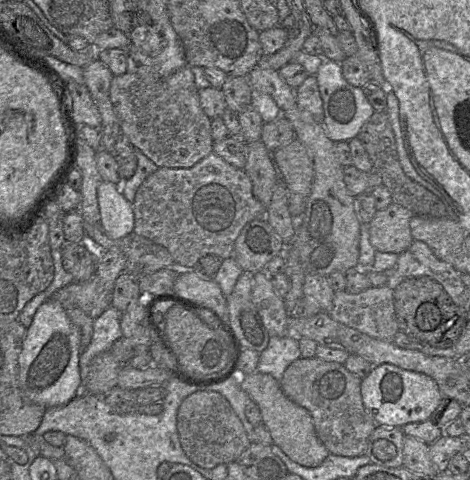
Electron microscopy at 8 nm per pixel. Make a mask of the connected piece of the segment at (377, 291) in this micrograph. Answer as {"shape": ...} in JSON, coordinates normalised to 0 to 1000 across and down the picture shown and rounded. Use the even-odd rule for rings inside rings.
{"shape":[[[826,594],[787,598],[760,613],[745,613],[734,604],[715,606],[709,640],[698,656],[734,679],[809,708],[836,710],[838,700],[849,690],[838,642],[836,604]]]}

